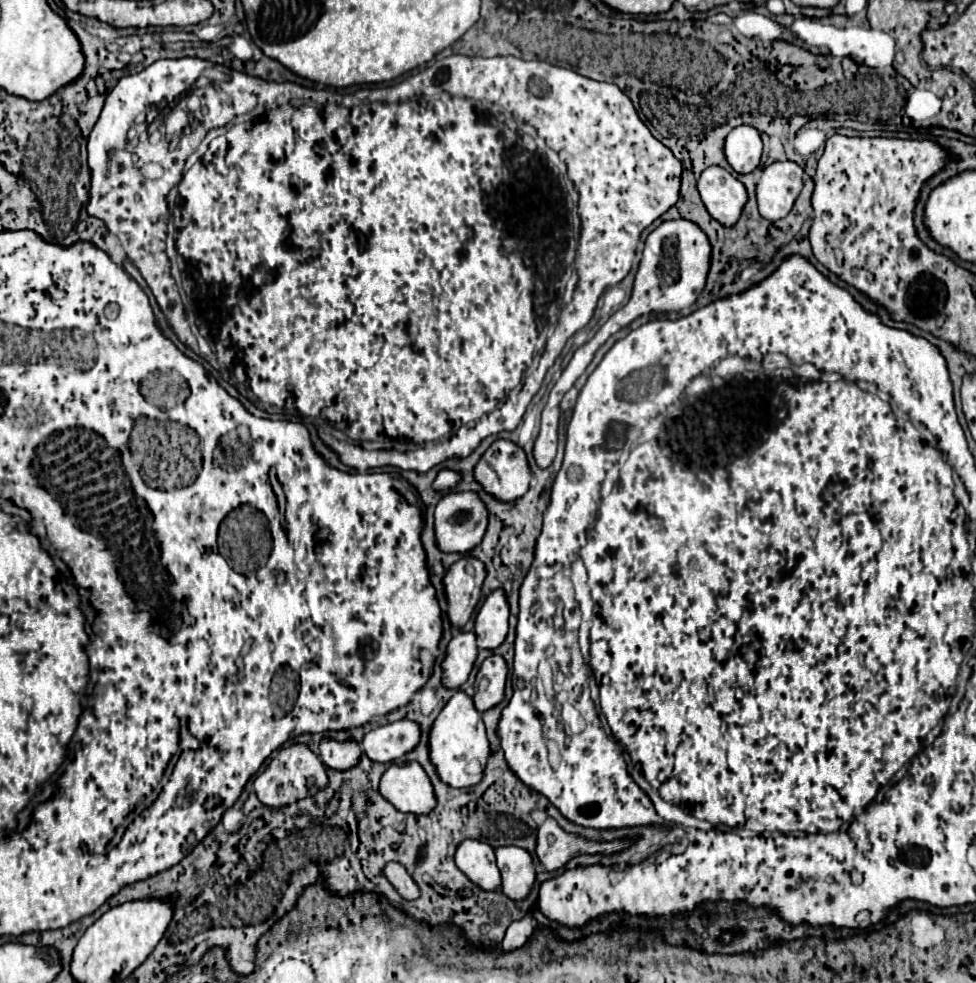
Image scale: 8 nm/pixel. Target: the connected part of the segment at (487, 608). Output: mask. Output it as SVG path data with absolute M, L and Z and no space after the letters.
M495 589L483 603L475 623L477 645L481 649L497 649L509 629L509 601L501 589Z

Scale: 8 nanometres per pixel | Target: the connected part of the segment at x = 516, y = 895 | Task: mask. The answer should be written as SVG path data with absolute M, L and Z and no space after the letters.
M501 847L495 855L503 879L501 891L513 901L523 901L529 895L537 875L533 857L521 847Z

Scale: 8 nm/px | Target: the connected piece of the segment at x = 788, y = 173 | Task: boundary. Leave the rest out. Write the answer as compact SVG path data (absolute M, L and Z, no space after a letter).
M775 161L763 169L757 183L759 213L777 221L787 217L803 189L803 169L793 161Z

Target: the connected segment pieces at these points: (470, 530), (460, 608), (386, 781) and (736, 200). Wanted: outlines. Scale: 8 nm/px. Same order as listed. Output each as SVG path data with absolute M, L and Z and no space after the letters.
M477 491L447 493L437 503L437 509L435 509L437 545L441 551L447 551L447 553L469 553L473 547L481 543L487 523L489 523L489 511L485 509L485 503L481 501Z
M465 555L451 565L449 573L445 575L445 591L447 615L453 627L463 627L471 619L479 603L485 575L487 569L483 561L473 555Z
M417 761L405 765L393 763L383 773L379 791L401 813L425 815L437 805L431 779Z
M711 165L701 173L697 189L713 219L725 227L737 223L747 203L747 189L739 179L735 179L727 169Z

